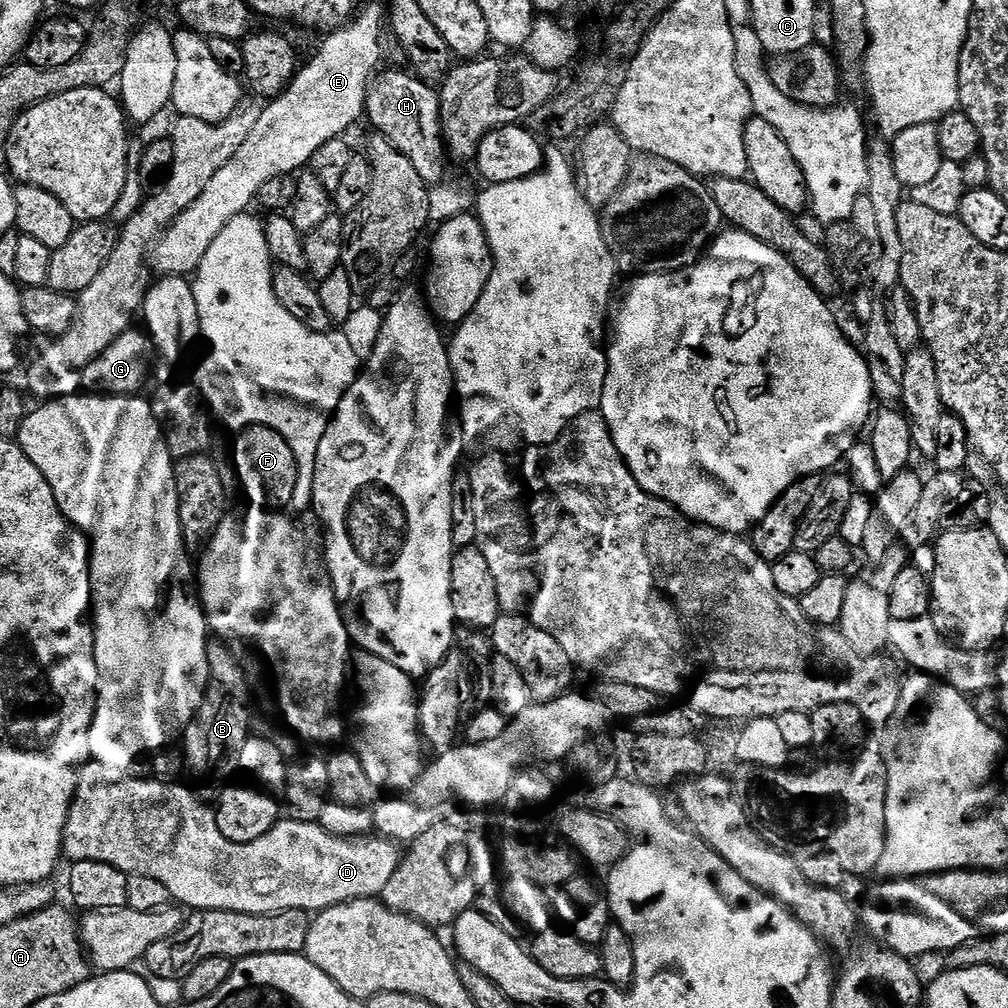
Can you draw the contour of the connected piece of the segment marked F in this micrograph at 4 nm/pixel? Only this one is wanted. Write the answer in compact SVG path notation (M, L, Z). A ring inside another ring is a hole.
M250 424L241 432L244 433L240 437L235 437L232 457L236 463L238 488L244 491L245 498L249 500L247 503L269 510L280 510L291 505L294 486L298 482L298 466L294 450L290 450L286 438L265 424Z

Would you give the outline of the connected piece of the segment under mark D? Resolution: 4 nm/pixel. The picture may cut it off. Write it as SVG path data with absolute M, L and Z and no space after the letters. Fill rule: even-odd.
M92 760L91 762L83 765L79 769L80 777L78 778L78 786L76 787L76 797L72 800L72 809L68 812L68 821L66 822L66 826L64 827L64 850L63 855L65 857L69 856L69 861L75 862L77 860L89 860L90 862L106 862L110 866L114 866L118 870L122 870L123 872L127 872L129 876L137 876L138 874L146 874L146 878L158 878L158 882L164 883L166 886L166 890L170 890L170 894L172 895L173 901L177 905L183 906L188 910L199 910L202 912L209 912L210 910L226 910L227 912L241 912L242 914L270 914L271 912L285 912L286 910L302 910L303 912L309 914L315 914L317 912L321 912L323 908L329 908L330 906L334 906L335 904L341 904L342 902L350 902L351 900L367 900L369 898L379 897L380 892L386 886L386 882L390 882L390 878L394 878L394 870L401 862L402 856L398 851L396 853L397 845L393 843L393 841L386 840L383 838L375 838L376 840L372 840L373 838L349 838L347 836L331 836L324 827L321 826L318 822L315 824L311 824L310 822L298 822L297 820L293 820L291 818L282 818L280 821L276 823L269 830L266 835L262 838L258 838L254 842L246 842L245 844L235 844L234 842L230 842L225 836L222 834L222 830L218 830L218 822L216 821L215 811L211 807L208 808L203 804L202 801L199 800L198 797L195 796L194 793L191 792L190 789L187 788L186 785L180 784L184 782L169 782L167 780L143 780L140 776L133 776L131 774L125 774L119 768L111 768L110 766L102 766L102 762L98 762L97 760Z

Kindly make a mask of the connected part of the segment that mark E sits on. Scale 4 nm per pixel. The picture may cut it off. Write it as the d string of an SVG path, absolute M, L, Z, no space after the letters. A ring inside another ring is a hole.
M368 4L357 11L351 22L325 35L328 37L321 42L316 57L297 71L291 84L279 96L261 107L254 130L250 130L246 142L238 146L238 154L210 178L202 198L179 212L174 223L160 233L150 253L153 273L183 277L195 273L214 238L222 234L226 222L251 209L248 207L254 204L264 183L270 182L270 178L293 175L311 165L312 155L323 144L341 139L345 135L343 132L359 116L361 119L365 115L368 90L384 56L384 44L380 41L384 32L386 36L385 9L381 5L379 8L376 4Z

